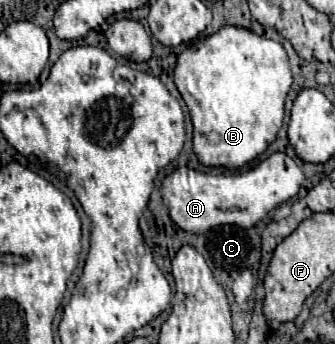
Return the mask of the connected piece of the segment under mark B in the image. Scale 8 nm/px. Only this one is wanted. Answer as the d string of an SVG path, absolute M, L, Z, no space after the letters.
M221 27L209 37L197 37L179 55L175 85L189 109L193 123L193 153L209 167L241 167L259 157L277 137L283 123L283 105L291 89L291 69L285 47L243 27Z

